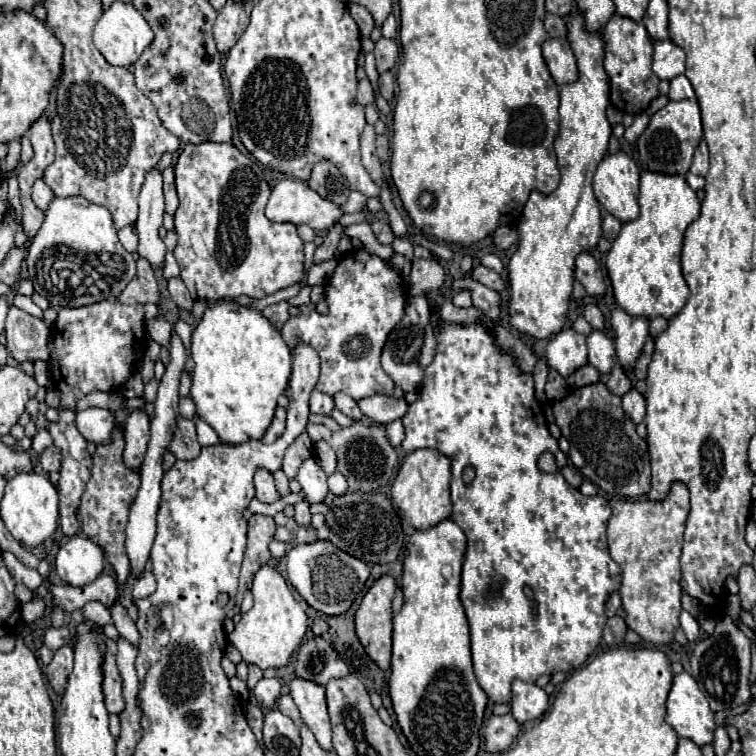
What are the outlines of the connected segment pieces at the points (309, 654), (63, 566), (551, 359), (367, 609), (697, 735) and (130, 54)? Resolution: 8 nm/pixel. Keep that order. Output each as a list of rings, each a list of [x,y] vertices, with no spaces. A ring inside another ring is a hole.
[[[313,636],[301,644],[295,662],[295,676],[325,686],[331,678],[345,678],[349,666],[335,652],[333,644],[321,636]]]
[[[73,536],[61,546],[55,558],[55,570],[65,584],[83,586],[101,574],[103,560],[103,550],[93,540]]]
[[[565,328],[549,340],[545,356],[549,366],[555,368],[563,378],[567,378],[587,364],[585,336],[575,332],[573,328]]]
[[[385,574],[367,590],[355,614],[357,636],[365,652],[387,670],[392,656],[393,610],[392,602],[397,584],[395,578]]]
[[[687,672],[673,676],[673,688],[667,698],[667,724],[697,746],[713,742],[715,714],[711,712],[695,678]]]
[[[113,2],[111,8],[105,10],[103,16],[99,18],[95,32],[93,32],[95,48],[103,54],[103,58],[111,66],[125,66],[125,68],[135,64],[135,60],[139,60],[139,56],[151,44],[151,40],[153,40],[153,32],[149,28],[149,24],[133,8],[133,4],[125,4],[125,2]]]

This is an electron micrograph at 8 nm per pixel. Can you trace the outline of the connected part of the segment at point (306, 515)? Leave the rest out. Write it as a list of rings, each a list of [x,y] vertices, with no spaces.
[[[307,502],[295,504],[295,520],[301,526],[309,526],[311,524],[311,510],[309,510],[309,504]]]

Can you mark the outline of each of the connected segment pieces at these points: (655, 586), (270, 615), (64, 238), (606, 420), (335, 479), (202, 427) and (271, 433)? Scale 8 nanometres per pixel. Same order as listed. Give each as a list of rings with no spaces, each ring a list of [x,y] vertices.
[[[675,480],[665,500],[619,500],[607,526],[609,554],[621,566],[619,594],[627,612],[627,626],[649,644],[671,644],[681,612],[681,542],[689,512],[689,490]]]
[[[269,564],[255,574],[251,592],[255,596],[255,604],[235,624],[235,630],[229,634],[229,640],[241,652],[243,662],[247,664],[255,664],[261,670],[287,666],[291,654],[299,648],[307,632],[307,614],[301,604],[293,598],[285,578]]]
[[[55,198],[45,222],[27,250],[29,278],[35,290],[53,306],[79,308],[101,300],[117,300],[137,274],[133,256],[121,246],[107,208],[85,198]]]
[[[603,382],[583,386],[573,390],[569,396],[553,402],[555,424],[561,428],[561,434],[571,444],[569,458],[575,468],[581,470],[585,478],[589,478],[595,486],[605,490],[607,494],[621,498],[637,498],[645,496],[651,488],[651,468],[647,444],[643,438],[635,438],[635,442],[623,430],[623,408],[621,398],[607,392]]]
[[[339,472],[331,474],[331,476],[327,478],[327,482],[329,482],[329,490],[331,490],[335,496],[345,494],[345,490],[347,490],[347,480],[345,480]]]
[[[195,416],[193,422],[195,422],[195,428],[197,428],[197,440],[199,440],[201,446],[213,446],[213,444],[219,444],[217,432],[215,432],[205,420],[201,420],[199,416]]]
[[[279,406],[279,408],[275,410],[275,418],[273,418],[271,426],[267,428],[265,436],[261,438],[261,442],[263,442],[263,444],[275,442],[275,438],[279,438],[279,436],[283,434],[283,430],[285,430],[285,410]]]

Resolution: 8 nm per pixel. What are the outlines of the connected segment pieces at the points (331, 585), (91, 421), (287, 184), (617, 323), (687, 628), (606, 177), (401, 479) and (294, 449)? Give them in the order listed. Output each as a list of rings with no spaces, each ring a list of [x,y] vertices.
[[[317,540],[311,544],[299,544],[287,552],[287,578],[301,598],[315,610],[323,614],[343,614],[349,610],[361,588],[371,574],[371,566],[339,552],[331,542]]]
[[[87,408],[77,414],[79,432],[97,446],[109,444],[115,430],[115,414],[105,408]]]
[[[285,178],[281,180],[269,196],[267,208],[265,208],[265,216],[271,222],[291,222],[295,226],[299,224],[307,224],[317,232],[329,230],[341,216],[343,216],[343,208],[337,204],[331,204],[329,200],[323,200],[315,190],[311,190],[303,180],[295,180],[295,178]]]
[[[615,308],[611,316],[611,326],[615,330],[615,348],[621,368],[627,372],[635,366],[645,340],[649,336],[649,322],[645,318],[629,316],[627,312]]]
[[[681,612],[681,628],[683,628],[683,632],[687,634],[687,638],[689,638],[689,642],[695,642],[697,638],[699,638],[699,624],[697,624],[697,620],[689,614],[689,612]]]
[[[625,152],[605,156],[595,172],[593,190],[599,204],[619,222],[639,216],[639,166]]]
[[[415,450],[407,454],[395,482],[391,488],[391,500],[403,514],[403,518],[417,530],[427,530],[451,514],[451,498],[449,498],[449,482],[451,482],[451,462],[439,450]]]
[[[301,432],[295,442],[285,450],[285,458],[283,458],[283,472],[285,476],[291,480],[297,476],[297,470],[301,466],[301,462],[313,454],[313,444],[311,438],[307,436],[307,432]]]

